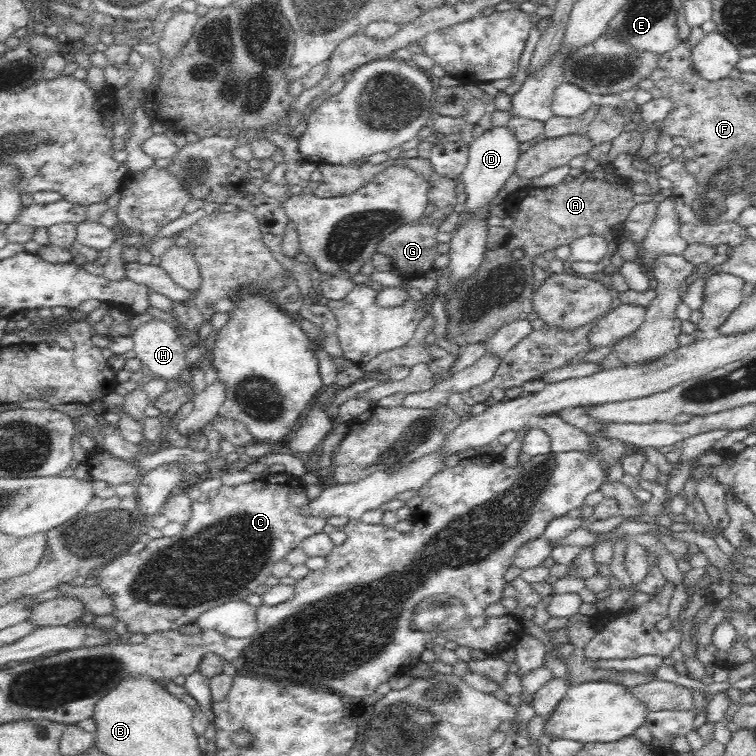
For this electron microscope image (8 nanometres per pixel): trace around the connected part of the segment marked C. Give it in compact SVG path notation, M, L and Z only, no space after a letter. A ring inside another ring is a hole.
M285 472L263 476L263 478L256 479L253 482L244 482L244 484L238 484L238 486L234 487L223 485L217 496L210 497L204 502L198 500L192 501L192 504L190 504L190 516L188 516L188 522L177 536L163 536L156 540L150 540L147 545L141 546L140 550L137 552L131 551L114 559L113 562L108 563L108 566L105 566L98 572L96 576L96 584L100 589L102 589L102 592L104 592L106 596L112 599L112 612L110 615L116 617L118 622L122 622L127 630L132 632L132 635L140 634L144 635L144 638L146 638L148 635L154 633L168 631L180 632L184 626L194 624L195 622L197 623L200 615L212 610L212 608L216 608L218 605L224 604L228 601L245 601L250 594L254 592L260 593L261 590L266 587L266 581L270 578L272 567L275 563L284 559L288 552L300 546L306 538L322 532L322 528L324 528L326 524L324 521L325 518L307 512L310 498L306 495L306 487L307 486L302 482L301 478L292 476Z

